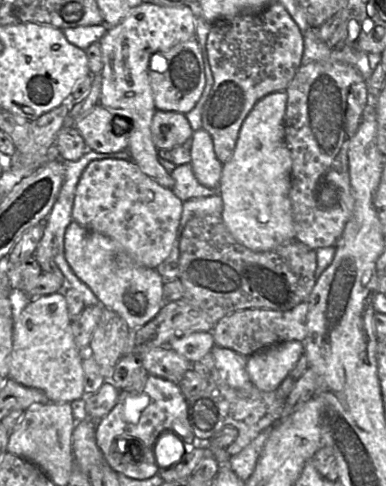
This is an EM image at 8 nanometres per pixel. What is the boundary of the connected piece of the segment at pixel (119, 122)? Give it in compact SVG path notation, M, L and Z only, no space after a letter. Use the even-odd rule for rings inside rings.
M99 103L74 126L87 148L98 153L127 151L131 119L124 114L111 113Z

